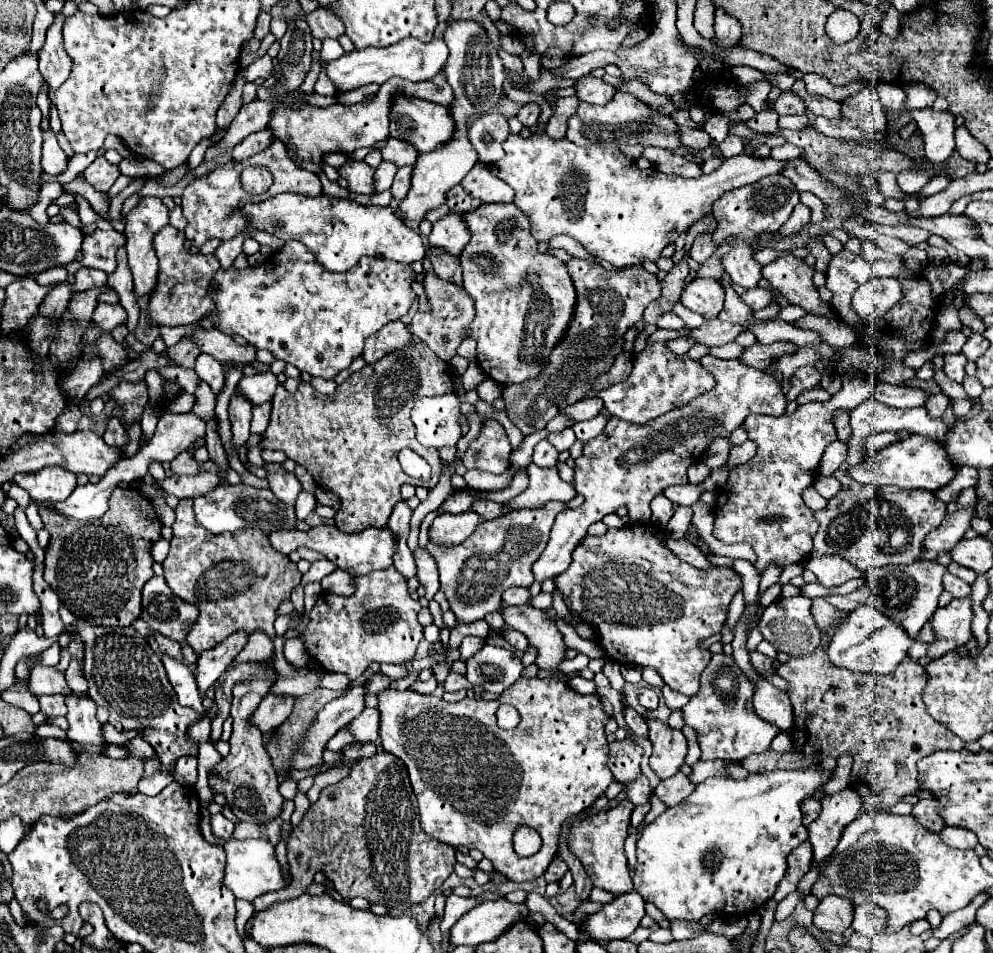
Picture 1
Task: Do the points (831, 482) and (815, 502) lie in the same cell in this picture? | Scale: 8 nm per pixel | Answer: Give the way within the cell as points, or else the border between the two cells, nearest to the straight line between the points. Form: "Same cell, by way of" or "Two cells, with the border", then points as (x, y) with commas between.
Two cells, with the border (813, 486), (823, 497), (825, 497), (825, 499), (828, 500)

